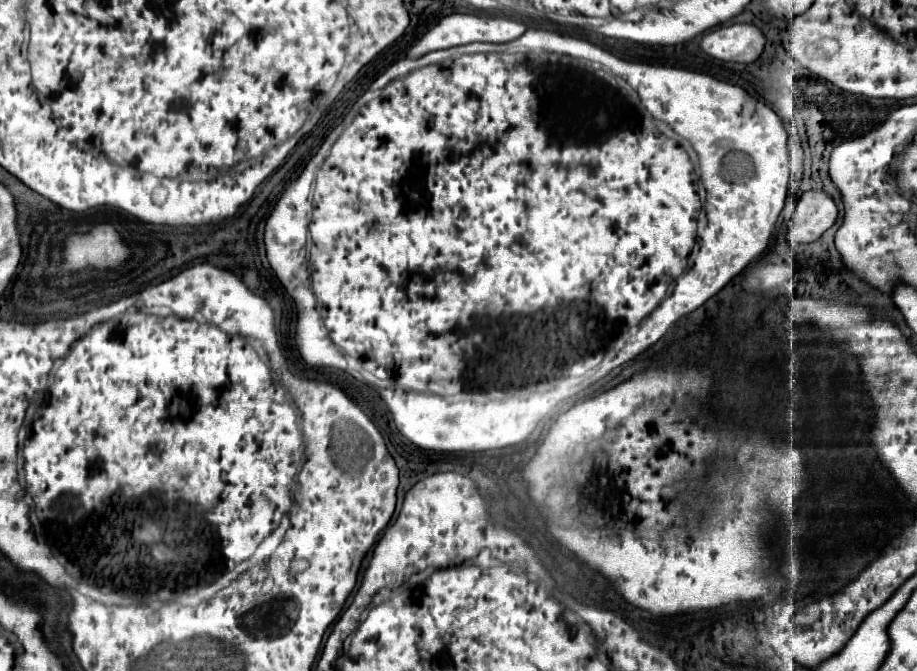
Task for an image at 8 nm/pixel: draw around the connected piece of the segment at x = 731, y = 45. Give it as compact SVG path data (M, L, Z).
M734 23L734 25L722 25L706 33L700 47L708 55L722 61L752 63L760 57L764 43L766 37L756 25Z

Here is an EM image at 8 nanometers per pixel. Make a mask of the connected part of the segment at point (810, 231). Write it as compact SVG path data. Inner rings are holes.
M808 191L796 203L792 223L788 227L788 241L792 249L804 243L818 241L826 229L836 221L838 207L822 191Z

